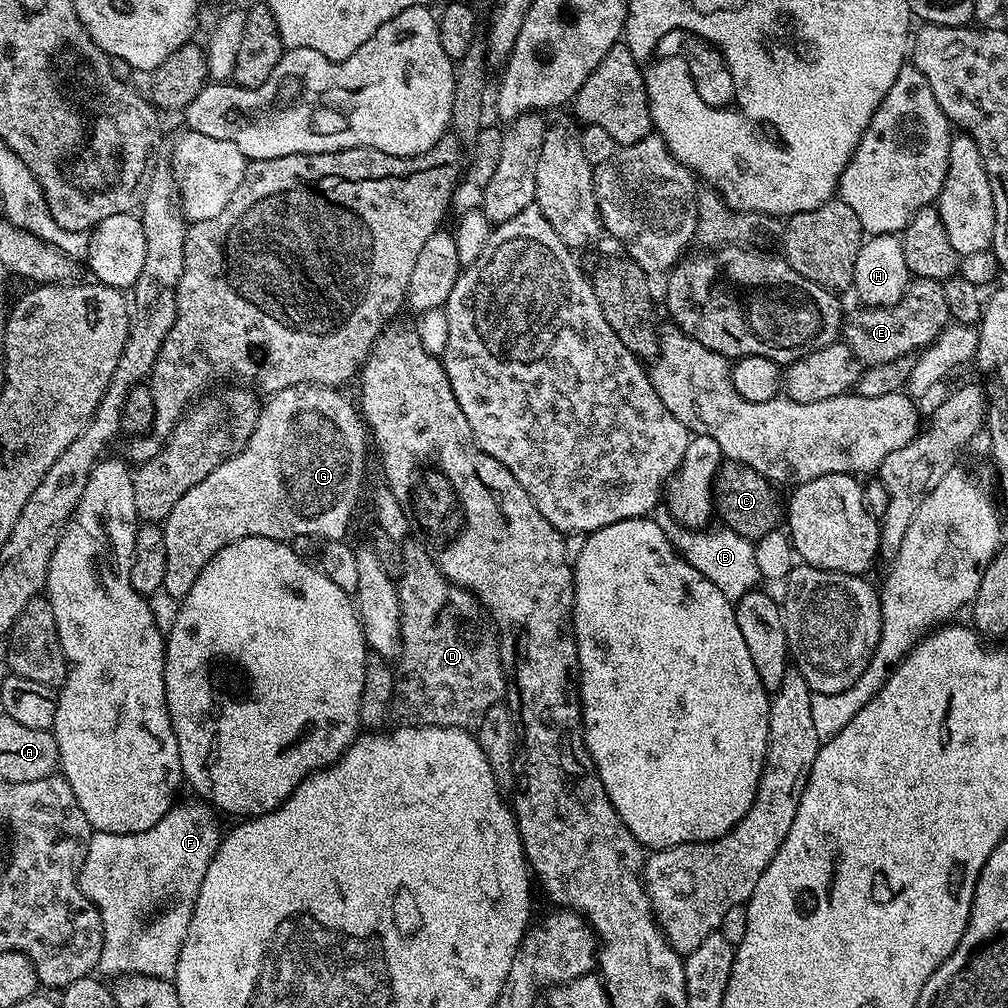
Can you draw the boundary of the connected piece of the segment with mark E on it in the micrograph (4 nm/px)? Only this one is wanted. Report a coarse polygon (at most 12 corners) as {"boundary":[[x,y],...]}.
{"boundary":[[913,279],[897,304],[847,313],[865,365],[924,350],[950,323],[944,285]]}

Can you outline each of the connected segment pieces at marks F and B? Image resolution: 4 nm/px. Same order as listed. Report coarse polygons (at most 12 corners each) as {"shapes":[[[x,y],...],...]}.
{"shapes":[[[207,803],[93,831],[105,977],[175,977],[222,839]],[[654,518],[681,559],[734,602],[759,585],[755,545],[729,528]]]}

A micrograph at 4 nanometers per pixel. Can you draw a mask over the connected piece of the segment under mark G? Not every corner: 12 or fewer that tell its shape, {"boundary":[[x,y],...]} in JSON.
{"boundary":[[343,391],[267,397],[162,522],[183,600],[242,538],[341,540],[366,425]]}

